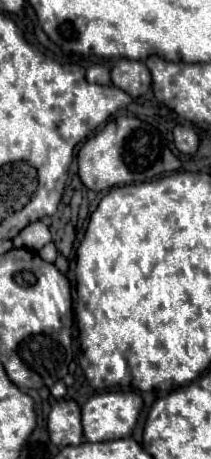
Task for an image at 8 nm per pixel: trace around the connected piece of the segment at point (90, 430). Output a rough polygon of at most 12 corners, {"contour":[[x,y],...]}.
{"contour":[[102,391],[82,406],[88,442],[132,432],[142,398]]}

